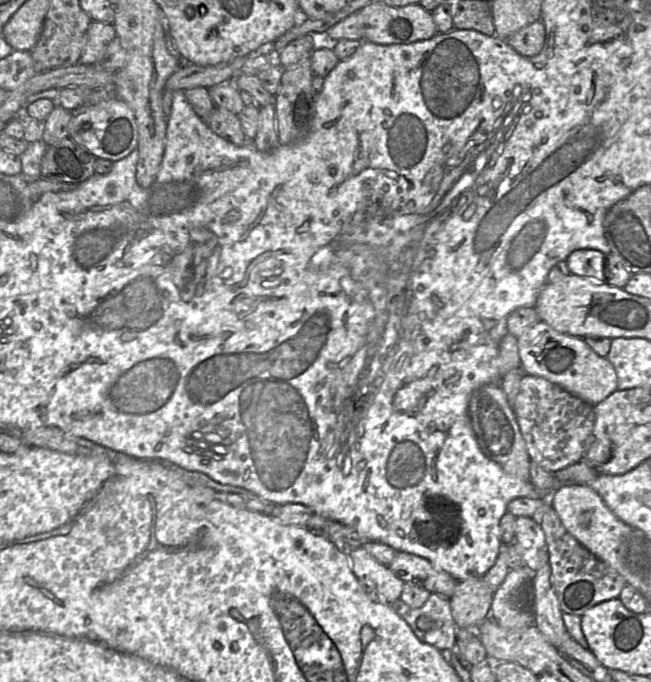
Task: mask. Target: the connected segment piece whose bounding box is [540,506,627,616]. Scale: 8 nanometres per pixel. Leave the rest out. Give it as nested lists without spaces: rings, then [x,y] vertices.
[[[552,506],[542,511],[540,525],[548,548],[551,583],[562,612],[582,616],[595,605],[619,597],[627,585],[624,577],[581,545],[563,526]]]

